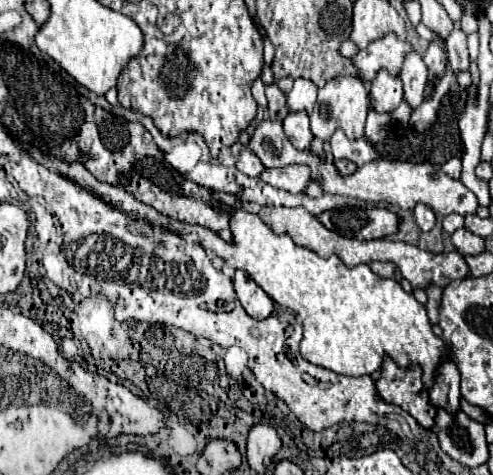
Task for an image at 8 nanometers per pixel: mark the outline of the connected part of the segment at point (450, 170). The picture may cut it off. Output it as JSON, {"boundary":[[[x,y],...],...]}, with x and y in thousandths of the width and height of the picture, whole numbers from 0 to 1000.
{"boundary":[[[915,333],[915,337],[907,337],[907,341],[895,349],[895,358],[899,358],[907,371],[931,379],[931,371],[935,371],[935,333]]]}

